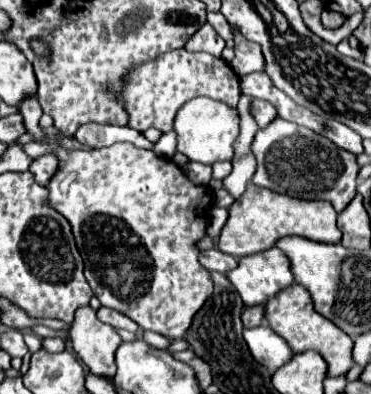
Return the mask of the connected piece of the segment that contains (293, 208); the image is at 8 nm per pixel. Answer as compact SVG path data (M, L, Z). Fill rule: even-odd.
M249 184L245 194L233 202L233 206L229 208L229 220L217 240L217 248L223 250L225 254L243 258L243 256L251 256L251 254L259 254L265 252L269 248L275 246L275 240L283 238L283 236L303 236L315 242L325 242L325 244L337 244L341 242L341 230L337 228L337 212L335 208L331 208L331 204L323 202L323 200L299 200L299 198L291 198L285 194L275 194L273 190L267 188L259 188L255 184Z

